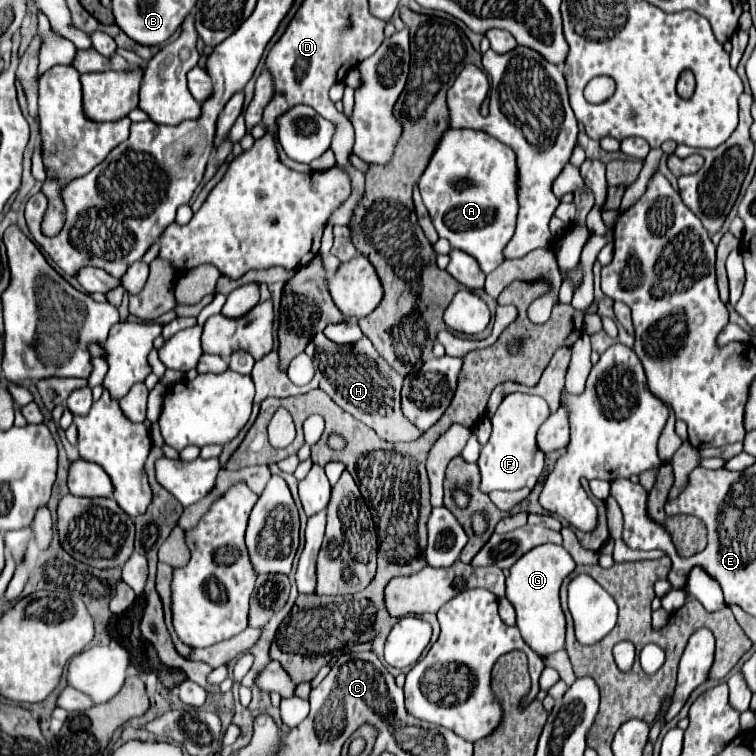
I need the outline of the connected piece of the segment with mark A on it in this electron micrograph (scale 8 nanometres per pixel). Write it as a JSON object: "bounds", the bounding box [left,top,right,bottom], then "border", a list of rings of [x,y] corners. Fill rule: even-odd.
{"bounds":[418,129,518,273],"border":[[[460,129],[460,131],[442,133],[442,137],[428,161],[428,167],[424,169],[424,173],[418,181],[424,205],[430,213],[430,219],[432,219],[438,235],[448,239],[452,249],[460,249],[460,251],[472,255],[478,261],[480,271],[484,271],[484,273],[490,273],[492,269],[496,269],[496,265],[500,265],[500,261],[504,259],[502,249],[510,241],[510,237],[515,231],[518,213],[517,179],[516,155],[512,153],[512,149],[508,149],[504,143],[496,141],[494,137],[490,137],[484,131]]]}

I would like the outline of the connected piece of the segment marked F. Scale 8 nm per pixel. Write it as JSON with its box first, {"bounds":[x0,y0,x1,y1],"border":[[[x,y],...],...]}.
{"bounds":[480,393,550,491],"border":[[[512,393],[508,395],[498,411],[490,417],[492,435],[480,451],[480,491],[516,491],[522,487],[534,487],[544,471],[544,453],[536,447],[536,431],[548,419],[550,411],[542,397]]]}

